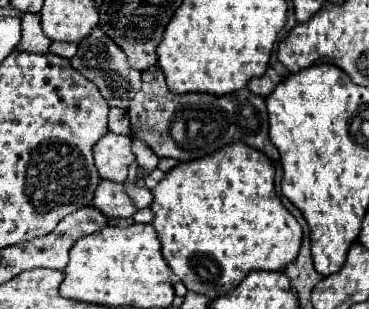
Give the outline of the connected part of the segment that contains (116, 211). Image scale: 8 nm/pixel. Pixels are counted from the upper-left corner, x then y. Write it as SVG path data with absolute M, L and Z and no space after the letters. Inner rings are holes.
M102 180L96 188L94 194L94 206L106 214L108 218L116 216L116 218L128 218L132 216L138 208L132 202L132 198L124 192L124 184L118 182L106 182Z

